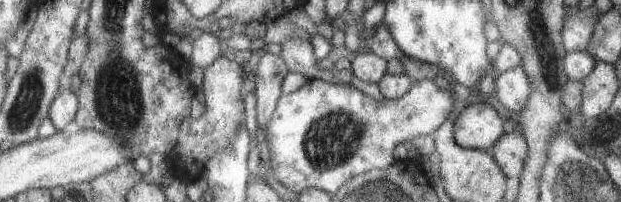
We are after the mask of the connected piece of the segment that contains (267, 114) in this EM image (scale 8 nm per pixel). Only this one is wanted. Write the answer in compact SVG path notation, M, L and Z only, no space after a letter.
M259 54L255 78L257 78L257 122L261 124L261 130L273 120L273 114L281 102L283 96L283 80L291 72L287 66L287 60L283 56L275 54Z

